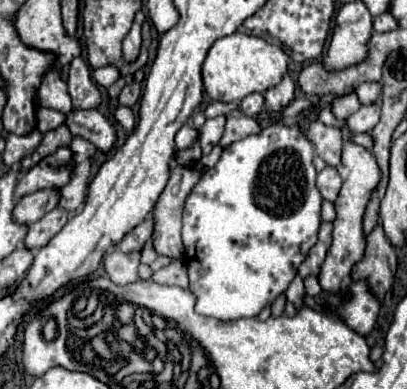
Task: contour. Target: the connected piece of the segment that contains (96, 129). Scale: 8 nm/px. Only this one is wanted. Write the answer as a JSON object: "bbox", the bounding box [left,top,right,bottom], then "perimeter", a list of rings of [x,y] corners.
{"bbox":[66,111,116,153],"perimeter":[[[70,111],[66,115],[66,125],[74,137],[84,137],[92,141],[102,153],[108,153],[116,143],[116,127],[100,111]]]}

